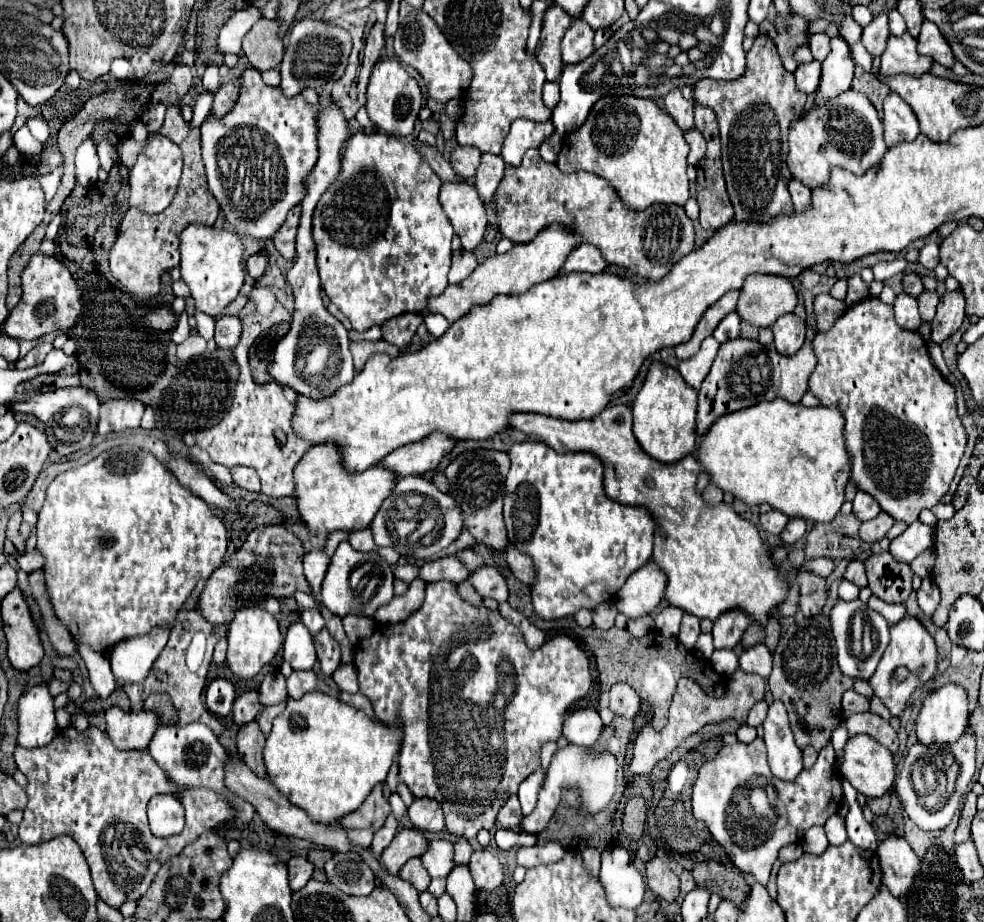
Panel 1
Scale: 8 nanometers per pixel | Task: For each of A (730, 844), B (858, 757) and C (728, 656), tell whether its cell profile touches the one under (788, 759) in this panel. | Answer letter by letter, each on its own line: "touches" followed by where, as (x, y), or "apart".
A: touches (771, 769)
B: apart
C: apart

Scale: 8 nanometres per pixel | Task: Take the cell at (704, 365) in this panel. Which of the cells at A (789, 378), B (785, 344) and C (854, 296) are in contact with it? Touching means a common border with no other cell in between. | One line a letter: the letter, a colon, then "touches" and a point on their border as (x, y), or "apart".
A: touches (710, 368)
B: apart
C: apart

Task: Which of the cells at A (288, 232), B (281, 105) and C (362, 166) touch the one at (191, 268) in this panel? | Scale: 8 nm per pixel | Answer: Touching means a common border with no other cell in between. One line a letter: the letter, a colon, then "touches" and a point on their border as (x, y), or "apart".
A: apart
B: touches (234, 231)
C: apart

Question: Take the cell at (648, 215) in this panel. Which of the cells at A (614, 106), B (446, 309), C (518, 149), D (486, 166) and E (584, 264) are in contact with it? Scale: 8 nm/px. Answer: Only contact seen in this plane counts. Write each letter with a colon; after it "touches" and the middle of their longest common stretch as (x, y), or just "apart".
A: touches (615, 189)
B: touches (549, 226)
C: touches (522, 157)
D: touches (499, 182)
E: touches (598, 249)

